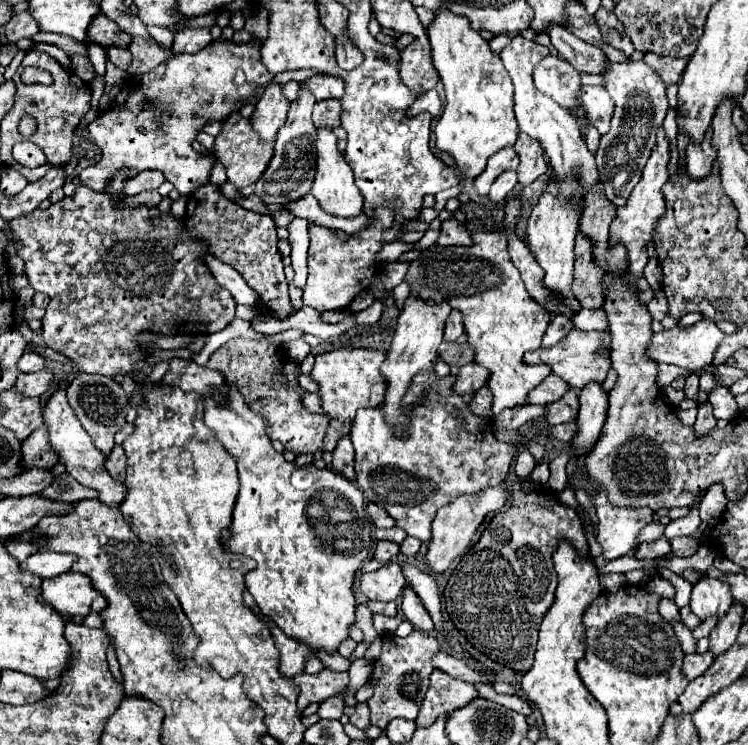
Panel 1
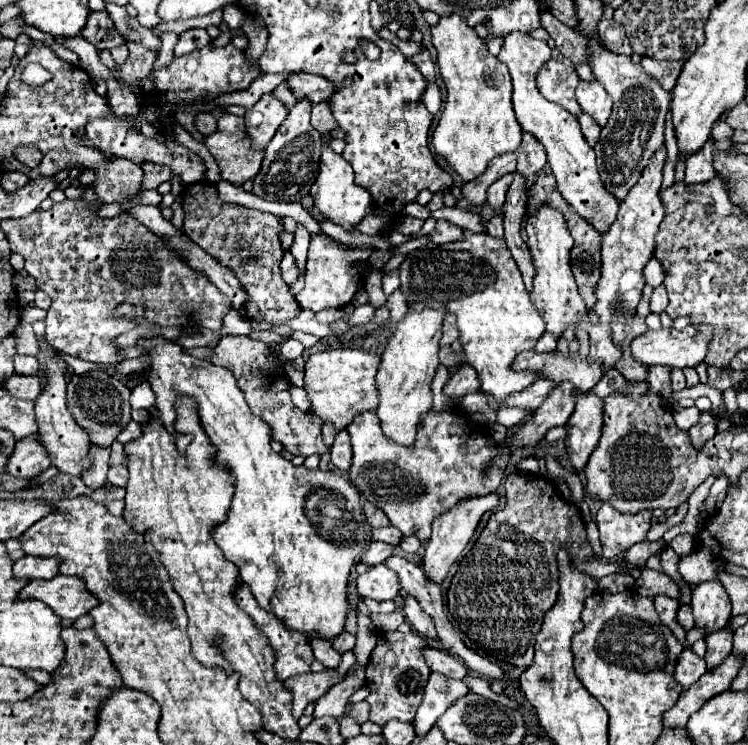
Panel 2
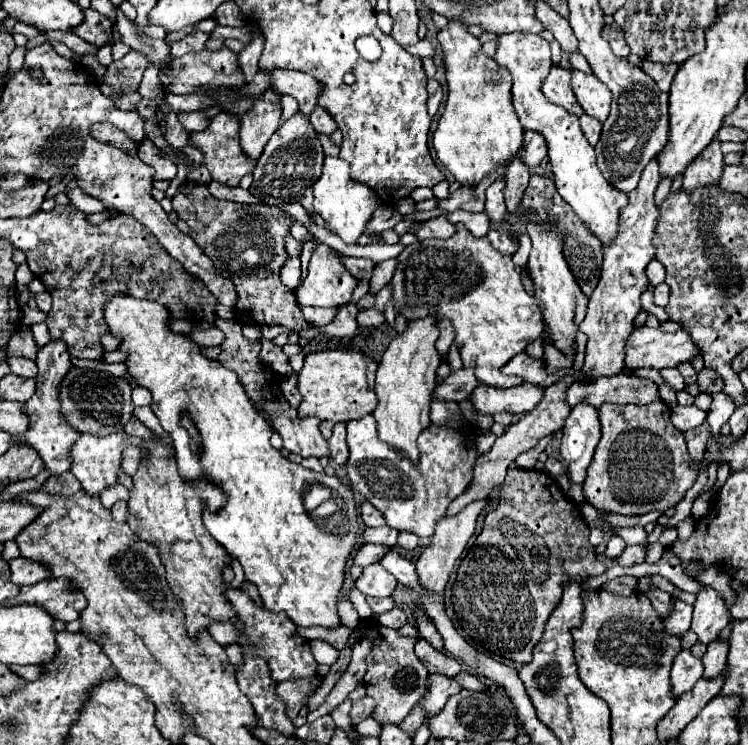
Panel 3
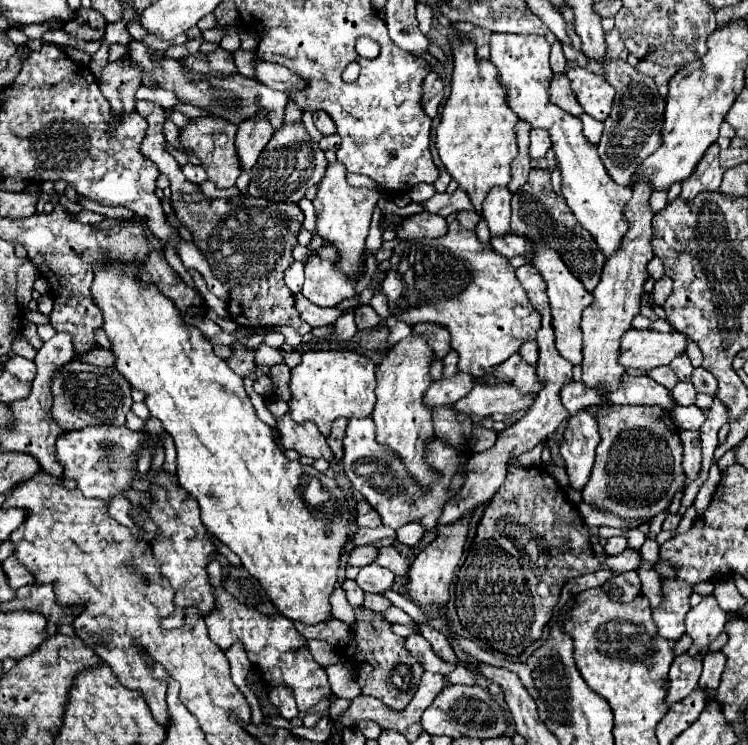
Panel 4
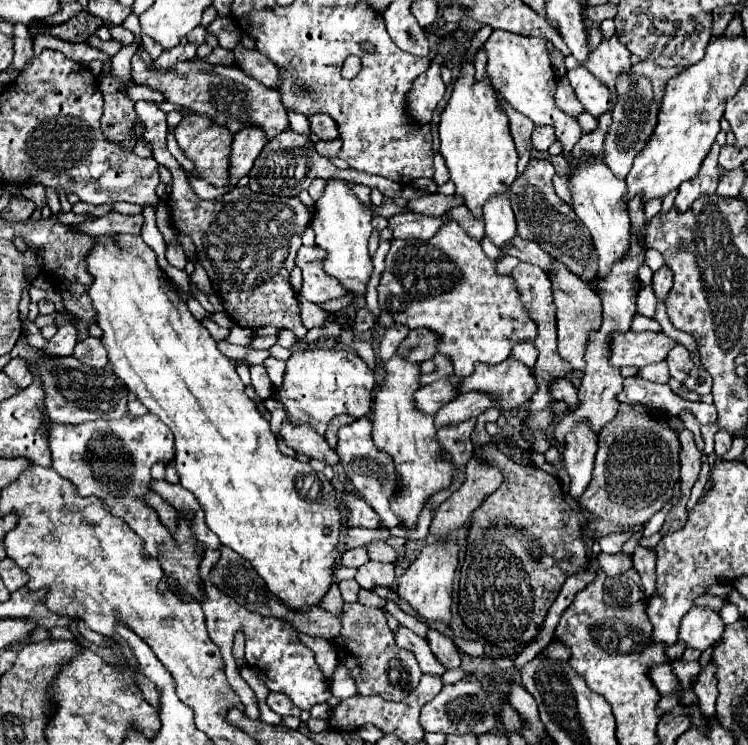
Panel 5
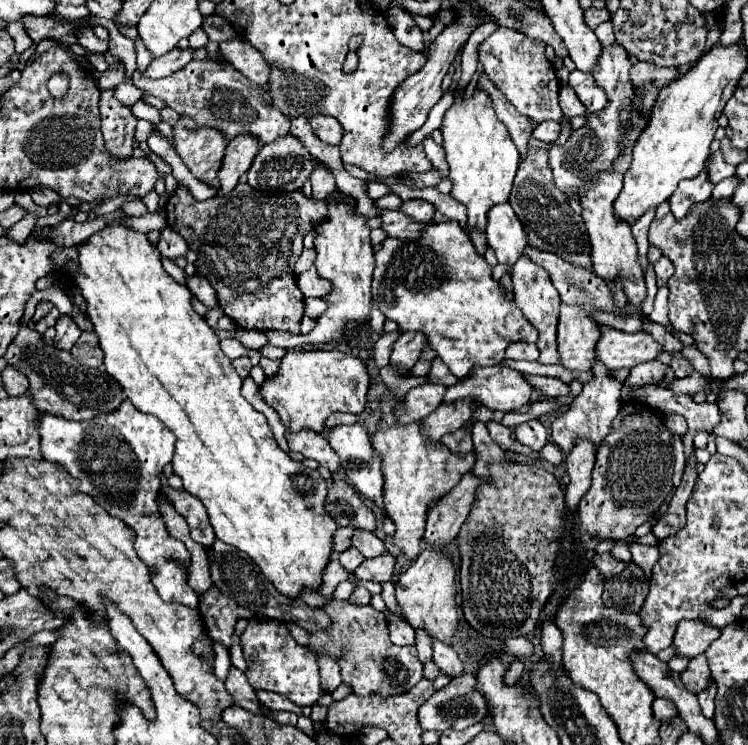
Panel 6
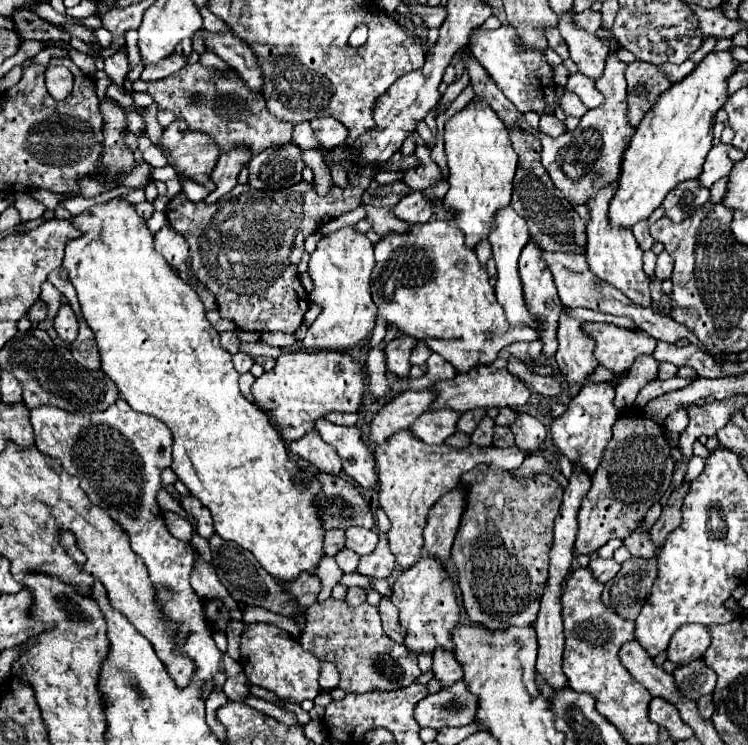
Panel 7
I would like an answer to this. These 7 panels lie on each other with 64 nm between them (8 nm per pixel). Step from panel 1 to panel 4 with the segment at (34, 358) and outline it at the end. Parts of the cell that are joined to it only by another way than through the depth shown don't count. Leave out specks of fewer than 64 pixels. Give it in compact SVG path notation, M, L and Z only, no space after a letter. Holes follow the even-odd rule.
M12 356L6 366L4 366L10 374L14 374L16 378L24 380L24 382L32 382L34 376L36 376L36 364L28 358L22 358L22 356Z

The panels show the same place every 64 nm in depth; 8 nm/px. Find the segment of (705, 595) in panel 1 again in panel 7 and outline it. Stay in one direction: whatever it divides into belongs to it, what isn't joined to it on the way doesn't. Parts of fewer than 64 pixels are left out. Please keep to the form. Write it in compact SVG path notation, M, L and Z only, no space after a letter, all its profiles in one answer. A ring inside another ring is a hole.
M684 624L670 640L666 656L678 666L700 660L710 646L710 632L702 624Z

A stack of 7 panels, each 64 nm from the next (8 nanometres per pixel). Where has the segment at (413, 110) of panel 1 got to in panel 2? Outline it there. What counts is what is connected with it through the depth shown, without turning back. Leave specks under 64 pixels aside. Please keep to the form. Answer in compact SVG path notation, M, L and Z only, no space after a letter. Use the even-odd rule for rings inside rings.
M428 84L426 94L422 96L422 102L426 104L426 108L428 108L430 114L436 114L436 112L440 110L440 102L442 102L442 92L440 92L440 88L438 88L436 84Z

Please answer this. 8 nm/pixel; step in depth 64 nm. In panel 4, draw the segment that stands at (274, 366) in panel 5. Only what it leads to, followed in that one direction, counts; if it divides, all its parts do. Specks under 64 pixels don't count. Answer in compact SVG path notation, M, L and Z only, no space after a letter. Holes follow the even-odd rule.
M274 364L270 366L270 376L272 376L272 382L274 382L274 392L278 398L282 398L284 402L290 400L290 392L288 392L288 386L290 386L290 368L288 364Z

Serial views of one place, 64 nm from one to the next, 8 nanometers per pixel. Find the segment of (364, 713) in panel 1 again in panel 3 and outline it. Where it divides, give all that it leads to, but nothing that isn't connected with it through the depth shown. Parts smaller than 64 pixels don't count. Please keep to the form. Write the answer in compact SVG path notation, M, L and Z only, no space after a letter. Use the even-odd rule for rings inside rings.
M364 696L364 698L356 700L356 702L352 704L352 710L350 710L352 726L356 726L358 722L362 722L364 718L370 718L370 716L372 716L372 708L376 708L376 702L372 702L370 696Z

